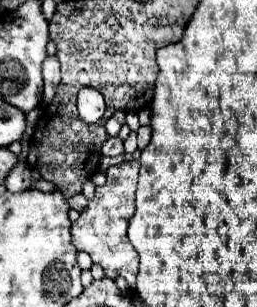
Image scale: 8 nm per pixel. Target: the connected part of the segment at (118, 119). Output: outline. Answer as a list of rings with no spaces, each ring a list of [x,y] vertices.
[[[119,111],[119,113],[113,113],[113,117],[105,123],[105,129],[107,129],[107,133],[109,133],[111,137],[115,137],[115,135],[119,133],[119,129],[121,129],[123,123],[125,123],[125,115]]]

